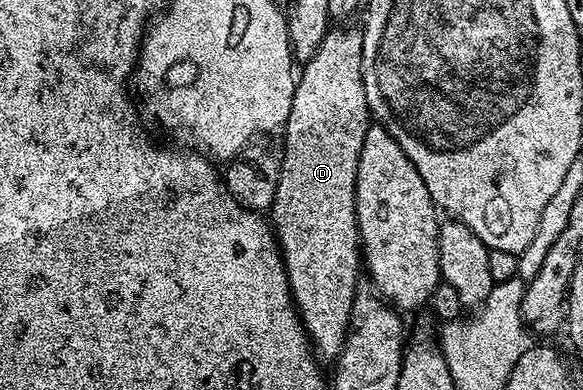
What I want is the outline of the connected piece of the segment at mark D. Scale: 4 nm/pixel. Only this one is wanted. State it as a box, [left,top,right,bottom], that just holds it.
[271,26,371,358]

